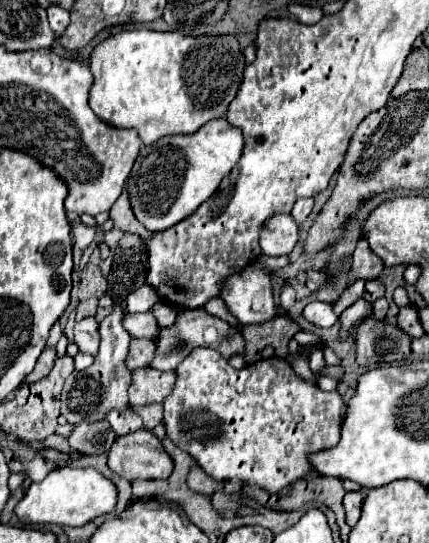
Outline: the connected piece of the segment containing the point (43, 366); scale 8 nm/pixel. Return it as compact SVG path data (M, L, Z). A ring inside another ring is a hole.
M45 348L35 364L35 370L25 378L25 382L37 382L37 380L45 378L45 374L51 372L53 364L55 364L55 348Z

